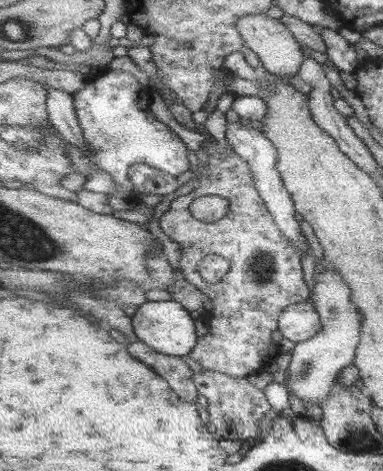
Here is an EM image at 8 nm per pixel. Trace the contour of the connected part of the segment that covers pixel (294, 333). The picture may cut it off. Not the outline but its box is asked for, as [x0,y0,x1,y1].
[279,301,321,343]

